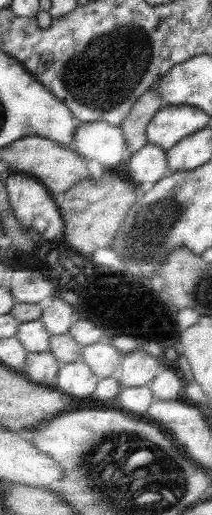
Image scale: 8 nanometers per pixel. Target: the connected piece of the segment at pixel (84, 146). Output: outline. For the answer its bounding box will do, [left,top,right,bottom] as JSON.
[68,121,127,181]

